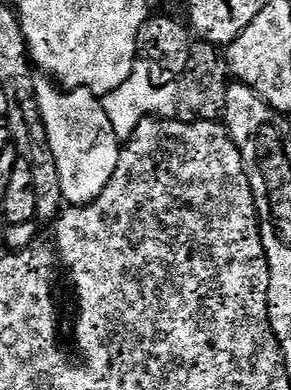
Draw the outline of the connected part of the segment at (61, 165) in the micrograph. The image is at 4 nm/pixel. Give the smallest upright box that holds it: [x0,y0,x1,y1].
[35,78,121,206]

